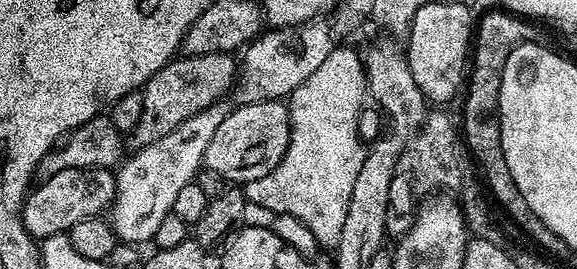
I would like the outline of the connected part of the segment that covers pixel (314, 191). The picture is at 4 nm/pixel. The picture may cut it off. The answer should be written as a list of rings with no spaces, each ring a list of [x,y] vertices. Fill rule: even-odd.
[[[344,46],[336,47],[330,58],[287,97],[292,123],[288,149],[270,174],[243,187],[249,203],[273,215],[284,213],[298,218],[310,226],[321,247],[336,247],[366,153],[366,144],[360,141],[360,111],[367,92],[368,78],[361,53]]]

